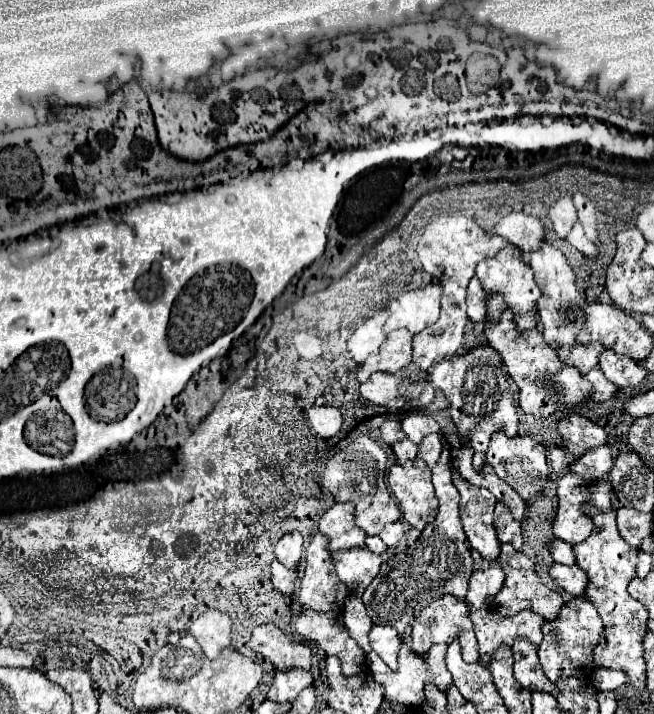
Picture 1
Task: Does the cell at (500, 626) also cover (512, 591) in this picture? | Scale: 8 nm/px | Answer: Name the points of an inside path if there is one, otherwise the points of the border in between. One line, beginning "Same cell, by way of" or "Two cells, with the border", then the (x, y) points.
Two cells, with the border (490, 605), (501, 616), (517, 615), (520, 611), (531, 609), (533, 612), (544, 616), (547, 620)

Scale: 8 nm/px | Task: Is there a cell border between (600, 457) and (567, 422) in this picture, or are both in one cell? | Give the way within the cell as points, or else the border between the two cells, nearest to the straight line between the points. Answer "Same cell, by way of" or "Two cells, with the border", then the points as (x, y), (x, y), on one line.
Two cells, with the border (575, 459), (579, 459), (580, 457), (582, 457), (582, 455), (584, 455), (584, 453), (587, 453), (591, 448), (596, 448), (607, 444)

